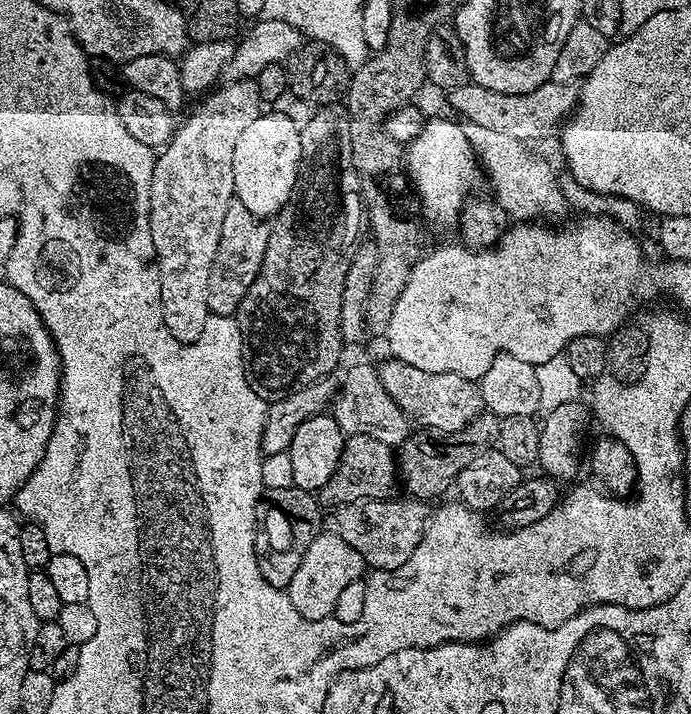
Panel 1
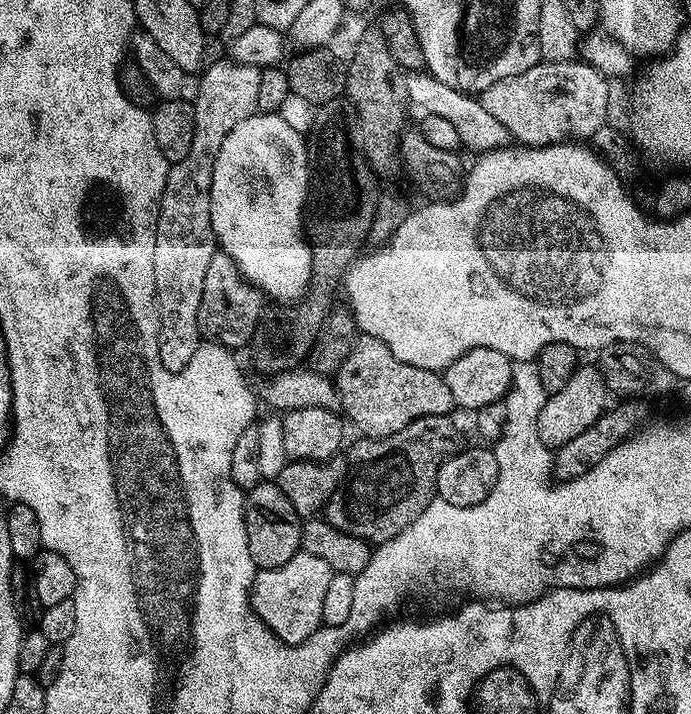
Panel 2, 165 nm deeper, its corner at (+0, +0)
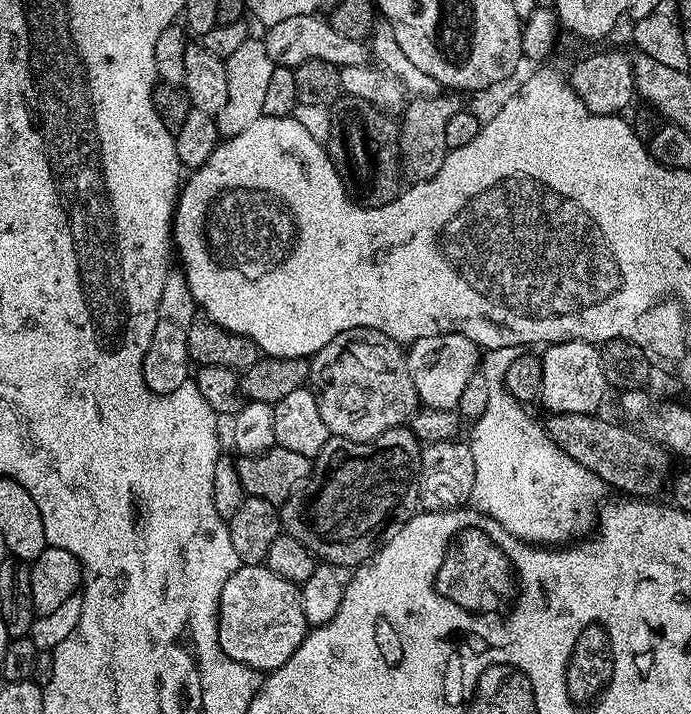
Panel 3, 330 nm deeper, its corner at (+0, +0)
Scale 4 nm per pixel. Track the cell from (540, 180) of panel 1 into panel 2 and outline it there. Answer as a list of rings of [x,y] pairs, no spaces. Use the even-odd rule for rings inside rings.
[[[427,70],[409,71],[404,77],[404,85],[409,105],[413,109],[420,108],[421,113],[429,112],[447,118],[458,129],[461,145],[465,149],[469,148],[472,154],[492,152],[495,148],[505,147],[509,143],[510,137],[506,126],[502,126],[502,122],[497,122],[482,107],[482,102],[475,95],[454,90],[454,86],[446,86],[446,82],[438,82],[438,78],[431,76]]]

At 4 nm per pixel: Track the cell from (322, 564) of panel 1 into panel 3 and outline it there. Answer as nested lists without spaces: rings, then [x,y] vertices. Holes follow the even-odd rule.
[[[246,564],[222,586],[220,609],[216,612],[218,642],[234,662],[260,674],[273,672],[288,661],[290,654],[302,646],[310,625],[303,613],[300,588],[271,572],[267,566]]]

